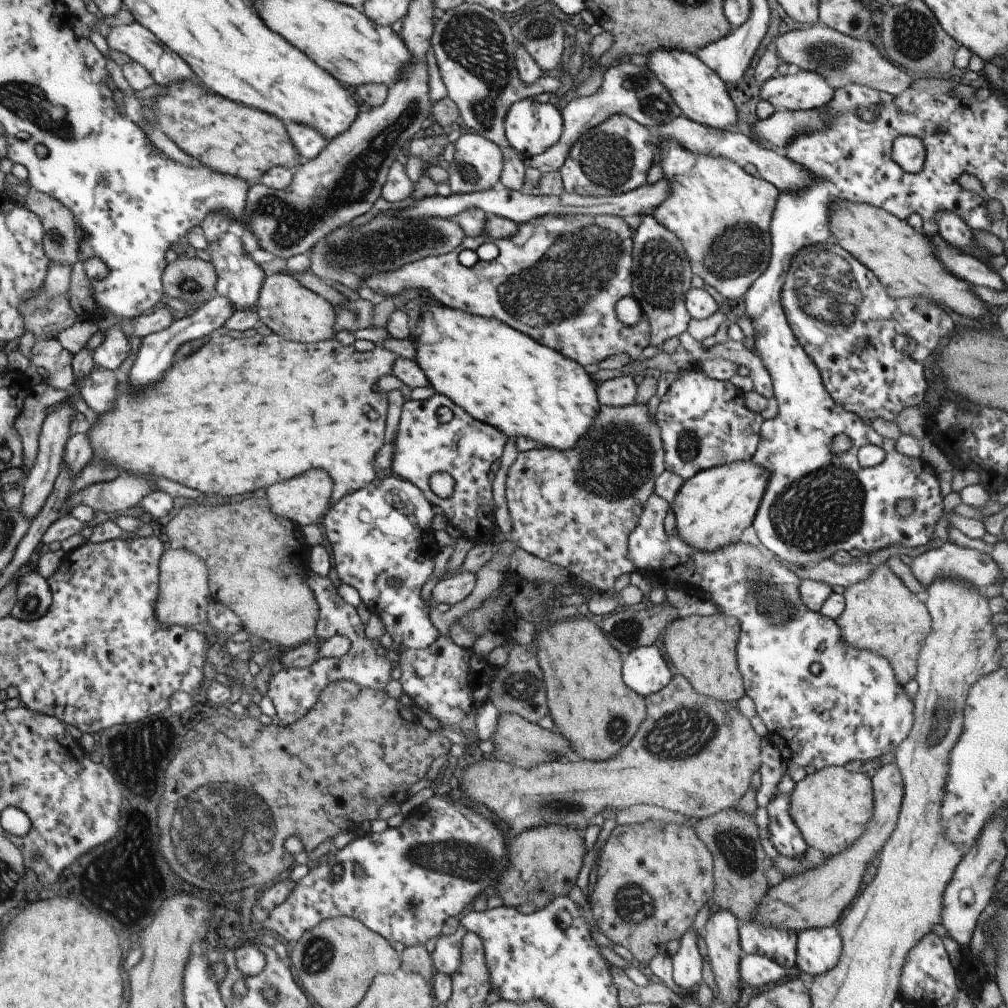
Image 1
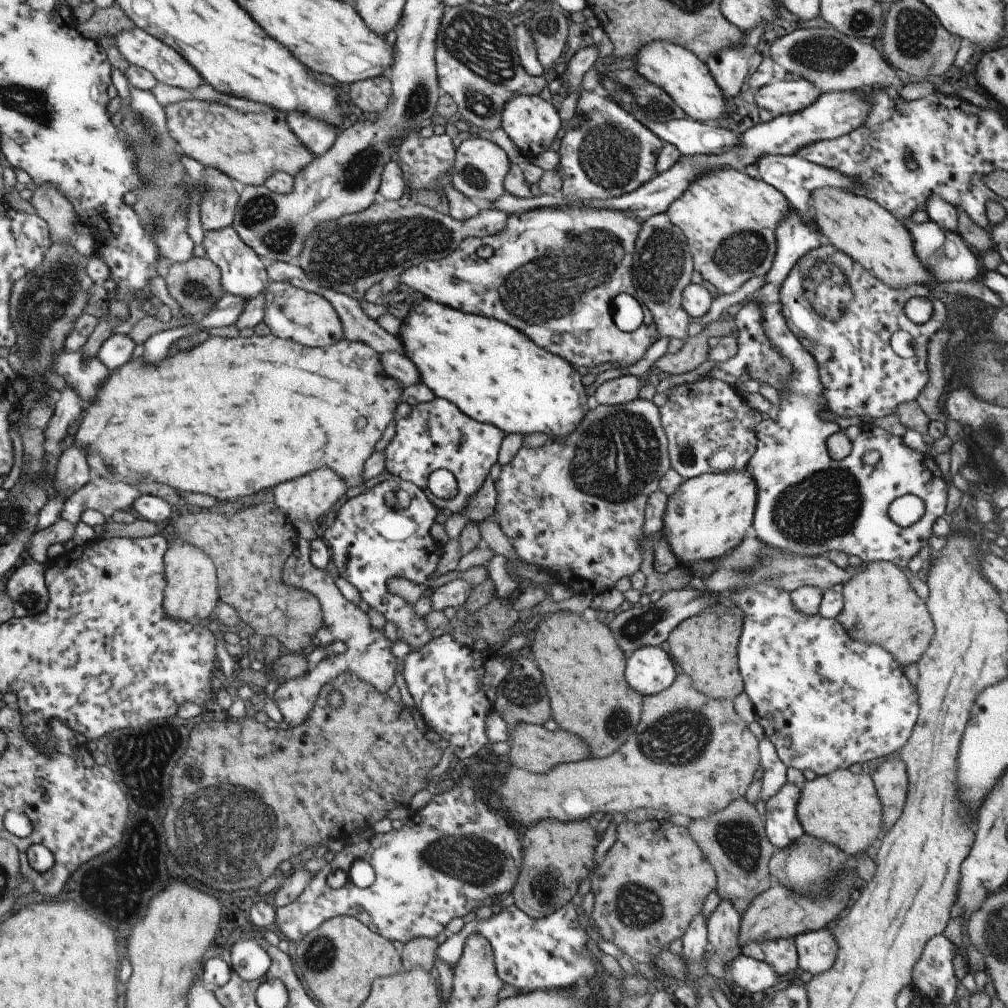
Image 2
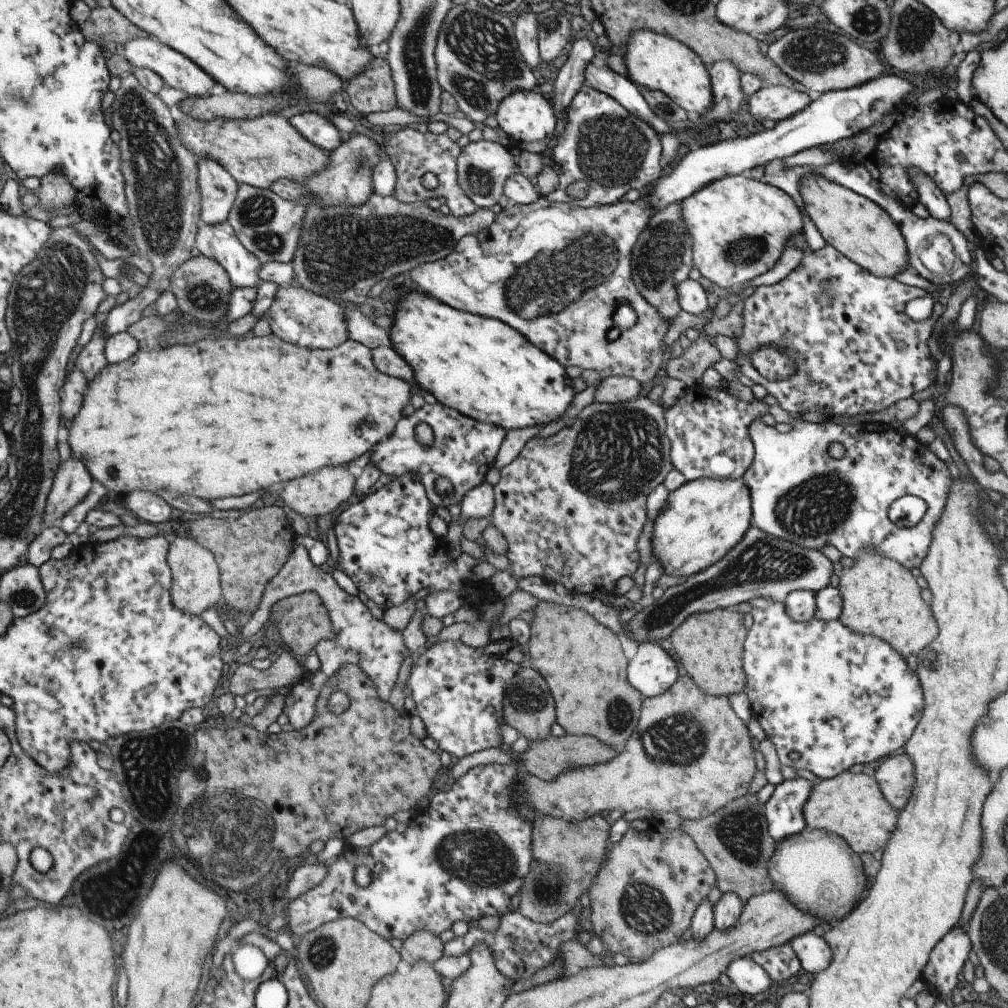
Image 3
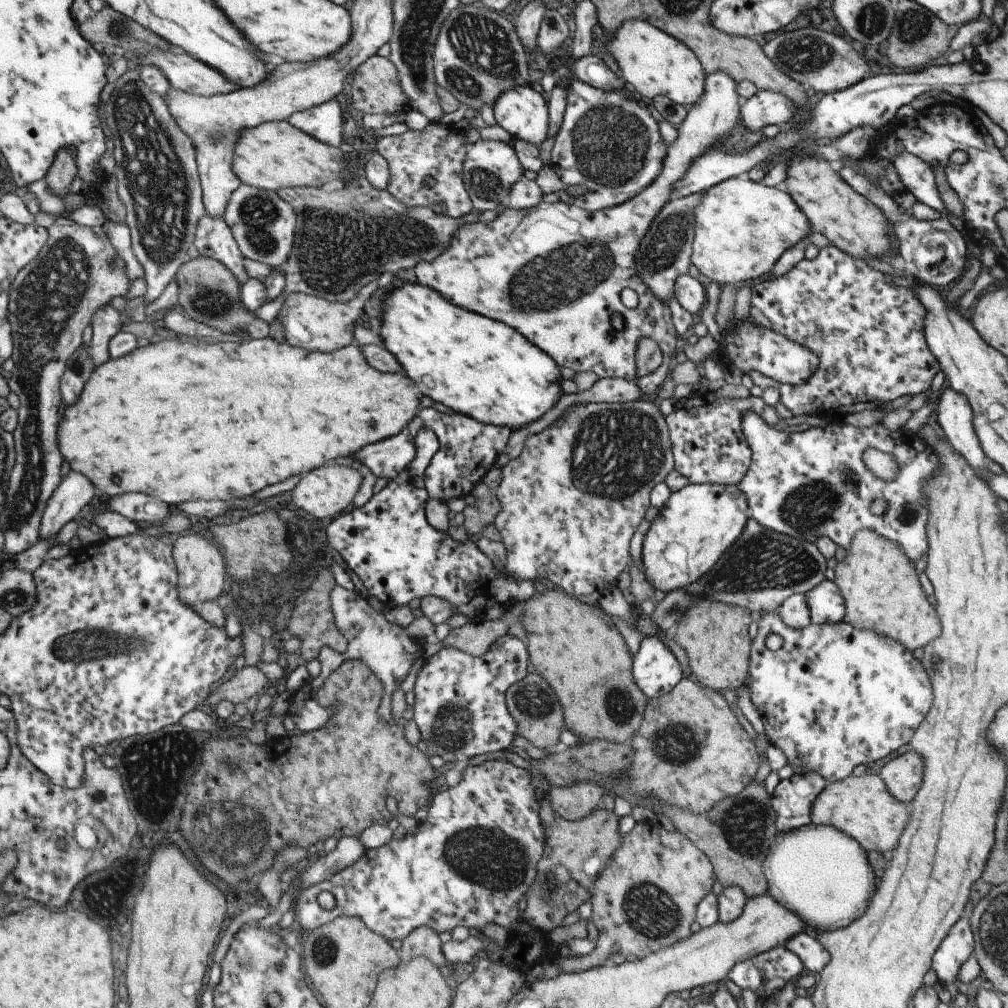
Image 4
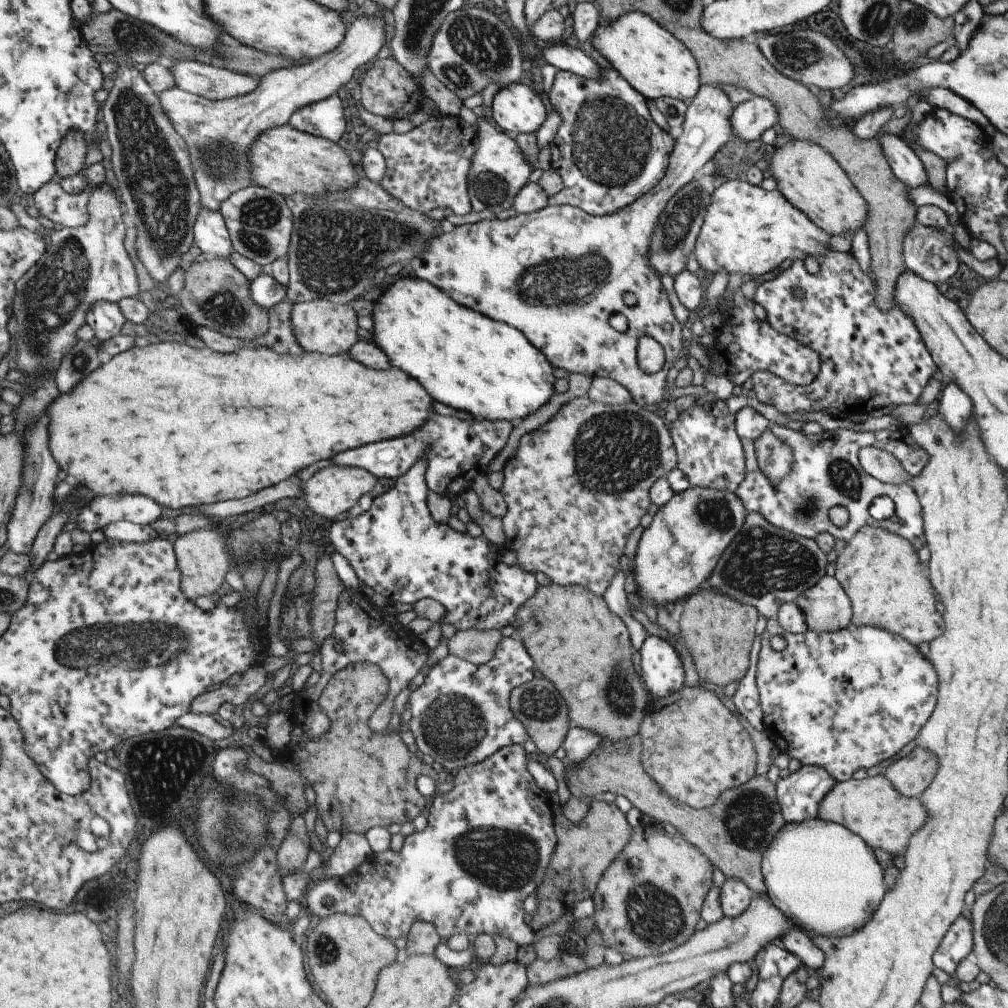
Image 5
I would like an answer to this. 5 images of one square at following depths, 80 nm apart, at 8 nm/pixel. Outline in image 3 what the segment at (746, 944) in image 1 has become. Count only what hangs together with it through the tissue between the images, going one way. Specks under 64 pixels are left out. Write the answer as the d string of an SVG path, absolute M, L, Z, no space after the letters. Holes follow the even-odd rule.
M788 943L750 954L772 980L772 985L780 985L798 978L802 973L799 959Z

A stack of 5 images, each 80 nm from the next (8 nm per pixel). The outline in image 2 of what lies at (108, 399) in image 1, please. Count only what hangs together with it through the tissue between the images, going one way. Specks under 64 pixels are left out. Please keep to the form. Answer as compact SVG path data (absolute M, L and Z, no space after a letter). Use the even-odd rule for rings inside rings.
M65 351L53 360L53 370L65 378L65 386L69 385L78 392L83 408L95 398L98 388L109 374L108 368L97 357L83 360L81 351Z

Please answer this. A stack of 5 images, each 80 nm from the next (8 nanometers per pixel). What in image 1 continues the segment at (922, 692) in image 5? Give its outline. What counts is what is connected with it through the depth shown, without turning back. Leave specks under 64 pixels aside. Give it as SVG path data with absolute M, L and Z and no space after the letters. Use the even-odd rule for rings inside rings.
M655 493L646 500L637 524L629 533L627 539L628 559L631 559L636 572L649 576L649 578L655 578L657 582L671 579L673 582L681 585L682 589L688 593L699 595L700 591L707 592L711 596L709 600L721 609L720 613L728 617L735 617L739 621L740 631L738 641L736 642L736 665L742 678L744 694L751 698L756 716L767 730L765 737L774 747L778 747L781 758L787 764L793 763L801 768L804 766L813 766L815 770L819 770L827 769L830 766L843 767L846 762L851 762L851 760L859 760L862 763L865 760L877 759L881 754L893 752L911 730L914 704L912 703L912 698L908 694L905 694L903 687L896 681L894 670L889 664L889 661L875 651L852 648L851 645L848 645L841 638L839 627L834 620L822 616L818 612L805 609L797 592L800 580L793 574L791 568L763 548L757 548L753 544L739 541L706 553L705 551L693 550L690 546L681 542L677 535L666 536L665 530L663 530L663 518L667 514L668 507L668 502Z

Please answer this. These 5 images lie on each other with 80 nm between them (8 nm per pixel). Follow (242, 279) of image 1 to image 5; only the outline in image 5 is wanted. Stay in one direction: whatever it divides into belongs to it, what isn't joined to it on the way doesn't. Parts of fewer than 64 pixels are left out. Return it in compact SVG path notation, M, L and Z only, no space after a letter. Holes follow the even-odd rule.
M201 206L192 226L192 242L201 251L201 258L228 260L232 246L221 213Z

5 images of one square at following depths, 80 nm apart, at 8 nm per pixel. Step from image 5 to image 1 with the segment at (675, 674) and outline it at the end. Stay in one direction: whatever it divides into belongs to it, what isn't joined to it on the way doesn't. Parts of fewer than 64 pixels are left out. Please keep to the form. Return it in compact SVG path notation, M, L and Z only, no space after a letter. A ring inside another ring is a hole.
M655 645L637 647L621 656L623 682L641 696L661 690L672 679L663 656Z

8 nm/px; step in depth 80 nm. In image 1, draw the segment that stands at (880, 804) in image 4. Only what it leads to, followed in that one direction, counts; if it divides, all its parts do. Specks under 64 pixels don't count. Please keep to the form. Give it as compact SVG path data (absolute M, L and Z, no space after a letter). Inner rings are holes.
M830 766L805 775L790 792L789 816L802 834L807 846L823 855L836 855L848 849L864 833L872 817L873 795L870 778Z

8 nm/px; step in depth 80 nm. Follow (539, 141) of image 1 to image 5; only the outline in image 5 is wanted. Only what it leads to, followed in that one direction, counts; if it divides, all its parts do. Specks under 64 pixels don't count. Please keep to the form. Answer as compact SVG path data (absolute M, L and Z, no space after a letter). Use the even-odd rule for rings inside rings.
M523 81L501 86L492 99L490 112L500 130L511 136L528 132L539 134L539 126L547 114L544 105L532 86Z

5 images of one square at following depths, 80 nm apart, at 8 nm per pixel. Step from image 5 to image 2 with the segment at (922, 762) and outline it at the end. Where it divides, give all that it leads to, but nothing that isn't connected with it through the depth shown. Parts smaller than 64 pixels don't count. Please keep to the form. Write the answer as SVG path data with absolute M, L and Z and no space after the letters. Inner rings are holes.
M898 757L884 761L875 769L871 778L882 806L882 829L887 832L903 816L908 778L903 761Z

